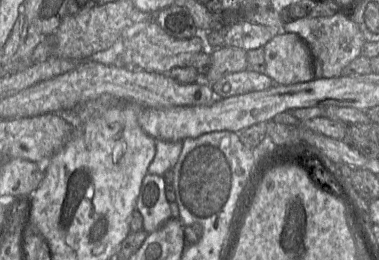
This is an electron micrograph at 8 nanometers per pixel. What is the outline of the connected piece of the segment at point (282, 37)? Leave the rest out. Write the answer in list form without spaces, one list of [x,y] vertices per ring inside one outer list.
[[[278,33],[263,48],[265,74],[274,84],[291,85],[315,78],[310,49],[298,34]]]

